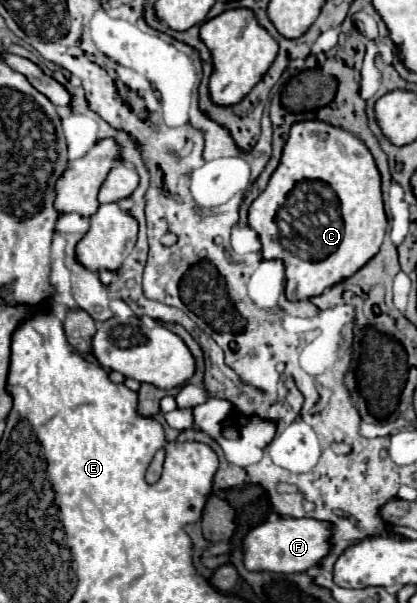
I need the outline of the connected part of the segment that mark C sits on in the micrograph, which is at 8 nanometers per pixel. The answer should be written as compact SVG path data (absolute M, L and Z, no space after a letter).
M319 118L293 122L277 170L267 188L249 208L249 226L257 230L261 238L263 258L281 258L285 262L287 298L303 300L319 296L325 288L355 274L381 248L387 230L387 216L383 212L381 176L373 154L361 138Z

